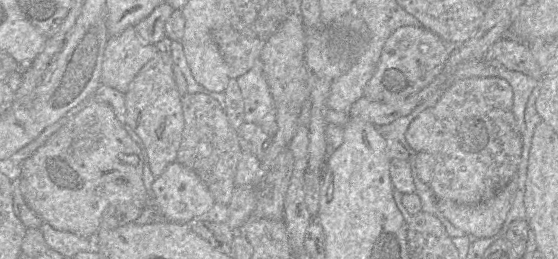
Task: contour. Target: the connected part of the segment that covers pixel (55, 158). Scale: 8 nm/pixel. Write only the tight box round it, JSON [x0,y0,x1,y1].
[21,102,149,239]

